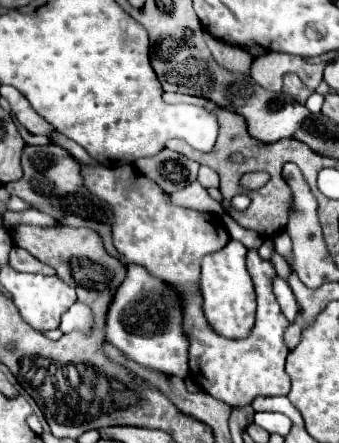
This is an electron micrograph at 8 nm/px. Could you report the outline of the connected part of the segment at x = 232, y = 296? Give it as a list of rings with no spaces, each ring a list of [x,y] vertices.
[[[228,241],[226,247],[222,247],[216,253],[210,253],[202,259],[202,273],[200,273],[200,295],[202,295],[202,313],[206,317],[206,321],[210,323],[210,327],[220,333],[220,337],[228,337],[228,339],[242,339],[248,337],[248,333],[252,331],[255,323],[256,315],[256,295],[252,279],[246,271],[246,247],[240,241]]]

